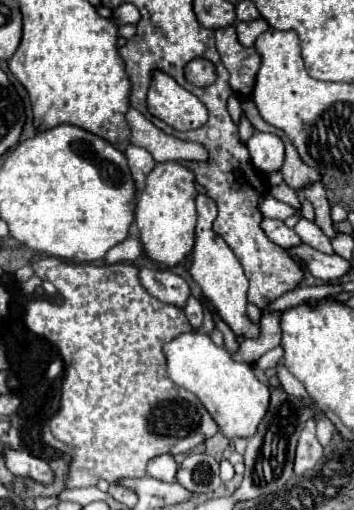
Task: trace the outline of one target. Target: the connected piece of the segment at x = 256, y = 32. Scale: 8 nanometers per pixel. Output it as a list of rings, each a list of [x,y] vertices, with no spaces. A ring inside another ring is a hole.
[[[255,19],[255,21],[249,21],[249,23],[237,23],[237,37],[239,37],[239,43],[245,45],[245,47],[253,47],[255,39],[269,29],[267,21],[265,19]]]

